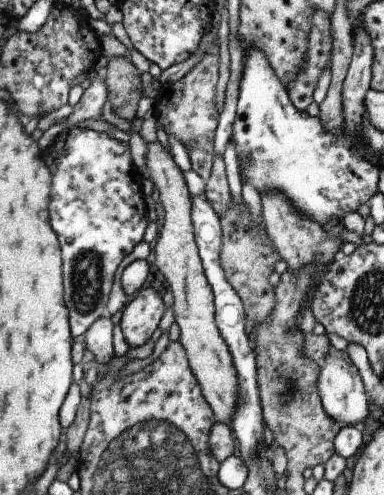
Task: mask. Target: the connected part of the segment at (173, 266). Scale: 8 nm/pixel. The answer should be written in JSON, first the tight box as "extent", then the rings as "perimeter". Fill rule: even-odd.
{"extent":[144,140,238,424],"perimeter":[[[156,140],[144,142],[146,146],[146,177],[158,191],[164,208],[162,228],[154,244],[154,265],[162,274],[172,292],[174,322],[180,329],[179,342],[187,357],[188,367],[200,388],[202,397],[210,406],[213,418],[222,424],[230,424],[230,416],[236,412],[238,380],[232,358],[224,340],[214,324],[213,294],[201,268],[195,246],[190,215],[190,196],[183,174],[174,164],[170,154]]]}

